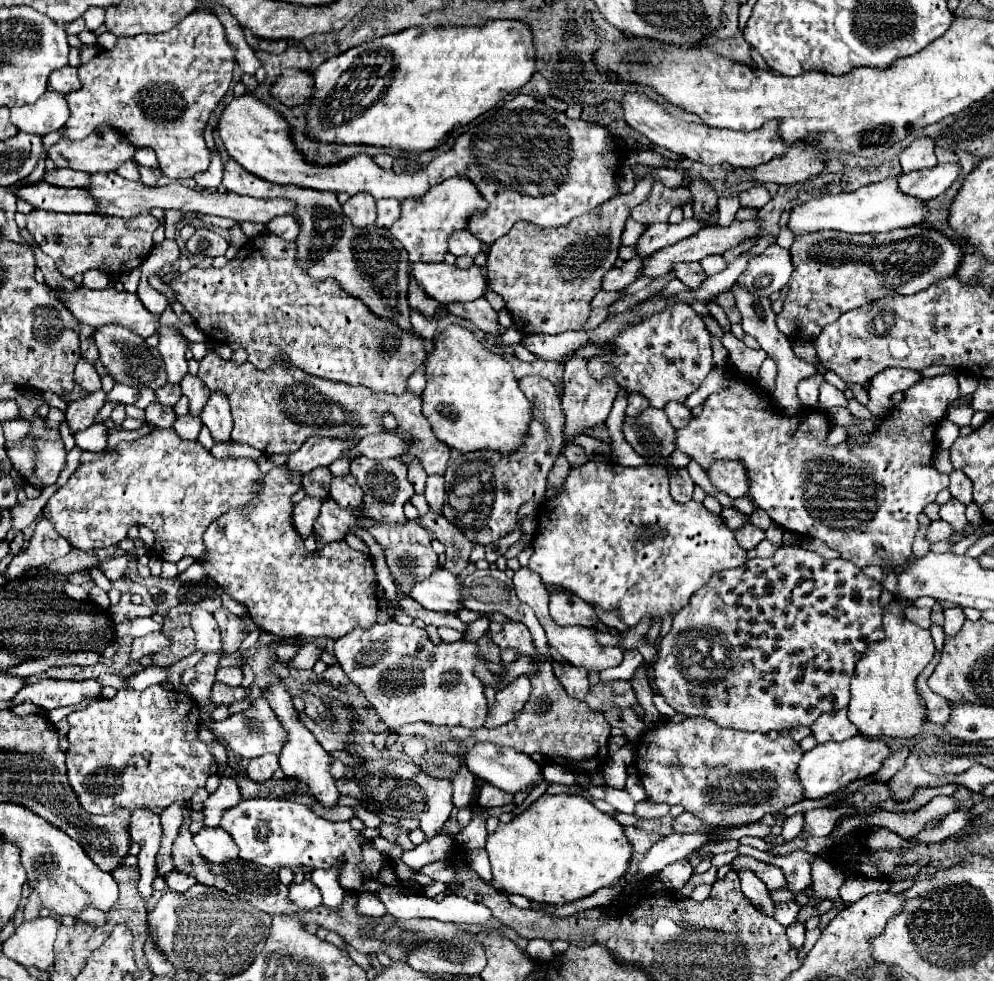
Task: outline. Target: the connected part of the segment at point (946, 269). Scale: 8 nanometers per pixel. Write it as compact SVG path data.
M930 226L860 236L848 236L838 230L798 234L790 252L794 272L776 324L794 340L814 340L840 314L882 296L916 294L936 282L936 278L952 276L964 258L964 248L958 242Z

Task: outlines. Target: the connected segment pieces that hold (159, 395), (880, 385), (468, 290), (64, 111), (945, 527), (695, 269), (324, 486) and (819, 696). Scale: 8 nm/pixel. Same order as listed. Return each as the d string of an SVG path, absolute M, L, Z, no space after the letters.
M166 384L164 388L156 390L156 402L166 406L174 406L180 400L180 396L182 396L180 384Z
M888 368L880 372L880 376L874 376L868 386L868 404L866 408L872 412L872 416L884 418L892 410L890 396L894 392L904 392L916 382L920 382L924 376L920 372L912 372L906 368Z
M420 262L412 264L410 274L418 280L424 292L440 304L476 300L488 290L488 278L476 264L472 264L470 268L458 268L456 264L446 262Z
M48 90L40 100L36 100L36 104L18 106L10 112L10 120L20 132L38 136L46 136L54 130L60 130L70 116L66 96L56 90Z
M936 520L930 524L930 530L928 530L928 540L930 542L940 542L940 540L946 540L952 536L952 526L944 520Z
M678 262L672 266L672 274L680 278L688 288L698 288L700 282L706 278L698 262Z
M316 468L304 476L302 488L306 490L308 496L316 496L316 498L324 500L328 490L330 490L330 482L332 482L330 470L328 468Z
M780 546L772 558L752 558L746 564L722 570L708 584L694 592L688 606L684 606L672 620L672 630L660 640L658 660L654 662L654 688L666 698L666 702L680 714L686 716L704 716L716 720L716 724L744 730L744 732L770 732L770 730L790 730L794 726L810 726L820 714L840 710L850 700L850 676L854 672L856 660L864 654L866 646L874 640L884 638L882 628L882 608L878 604L880 584L872 578L866 578L858 566L846 560L826 560L816 552L802 550L800 546Z

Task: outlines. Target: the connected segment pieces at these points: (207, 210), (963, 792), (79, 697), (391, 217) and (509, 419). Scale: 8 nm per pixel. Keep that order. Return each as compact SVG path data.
M98 172L92 174L92 184L88 186L92 190L92 196L98 200L100 208L98 214L108 214L108 216L124 216L132 218L138 216L140 212L148 212L152 208L162 208L162 210L182 210L182 212L200 212L200 214L214 214L214 216L224 216L232 218L236 222L260 222L268 224L268 220L274 220L276 216L284 214L296 214L298 204L292 200L284 198L252 198L252 196L240 196L234 192L224 192L220 194L214 188L208 190L198 190L198 188L186 188L178 182L172 182L168 186L146 186L142 182L132 182L116 172Z
M960 786L960 790L954 794L954 798L958 800L958 804L960 804L962 810L968 810L968 808L974 806L972 804L972 792L968 788L964 788L964 786Z
M42 678L34 684L24 686L12 699L15 705L22 702L32 702L40 708L60 708L60 706L72 706L82 702L88 696L98 696L102 690L98 680L84 680L84 682L72 682L72 680L54 680L54 678Z
M378 200L376 208L378 208L376 224L382 228L390 228L396 222L396 218L400 216L400 202L398 200Z
M450 324L444 328L436 340L434 350L426 358L426 388L422 392L422 412L434 428L438 440L456 448L460 452L474 450L500 450L502 454L514 452L528 432L528 420L532 418L530 404L518 388L512 364L500 354L494 354L484 348L484 344L464 326Z

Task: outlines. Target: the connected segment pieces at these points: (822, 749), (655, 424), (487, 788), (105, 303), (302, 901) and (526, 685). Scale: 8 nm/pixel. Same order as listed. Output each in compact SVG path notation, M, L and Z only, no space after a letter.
M856 734L846 742L826 742L804 752L800 766L798 766L798 778L804 786L806 798L822 798L836 790L846 788L850 782L858 778L876 774L888 756L890 756L890 748L884 740L864 738L862 734Z
M646 408L638 416L624 416L622 432L626 442L640 454L646 456L650 464L664 466L668 472L676 468L666 466L664 458L668 458L674 448L674 428L668 424L662 408Z
M488 782L482 784L482 790L478 794L478 804L484 806L484 808L498 808L498 806L506 806L506 804L512 804L514 800L514 794L510 792L504 792Z
M80 286L80 290L76 294L70 294L64 298L66 308L76 316L76 320L80 320L82 324L88 326L106 326L106 324L118 324L118 326L126 326L132 332L136 332L142 338L148 338L156 332L158 324L160 324L160 314L152 314L150 310L146 310L146 306L140 302L138 294L130 294L130 292L118 292L114 286L108 286L104 290L90 290L86 286Z
M304 880L302 884L288 884L288 898L294 906L302 910L314 910L316 906L322 904L322 894L318 886L310 880Z
M526 674L518 676L512 684L508 684L504 690L500 690L496 694L494 708L488 712L486 728L496 728L500 724L514 720L516 714L522 712L522 708L526 706L530 692L532 692L532 686L530 686L530 678Z

